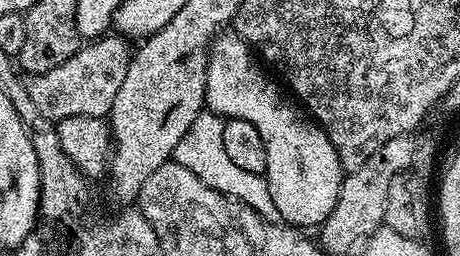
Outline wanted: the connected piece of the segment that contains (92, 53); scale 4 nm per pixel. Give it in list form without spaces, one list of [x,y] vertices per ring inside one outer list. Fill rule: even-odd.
[[[105,34],[85,43],[62,66],[54,66],[46,74],[28,76],[26,83],[35,108],[53,122],[75,116],[107,117],[126,77],[130,59],[128,44],[119,34]]]

